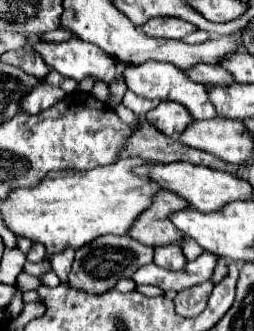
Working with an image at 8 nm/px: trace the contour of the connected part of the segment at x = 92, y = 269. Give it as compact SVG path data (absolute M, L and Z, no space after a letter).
M104 235L76 251L68 283L72 287L80 287L90 293L106 293L116 285L116 281L120 281L124 277L132 277L132 273L136 269L152 263L152 259L154 259L154 247L136 243L136 239L132 239L128 235L124 235L124 237Z

